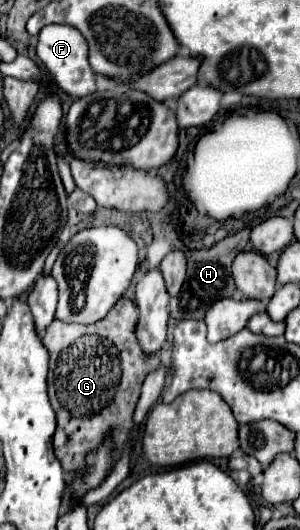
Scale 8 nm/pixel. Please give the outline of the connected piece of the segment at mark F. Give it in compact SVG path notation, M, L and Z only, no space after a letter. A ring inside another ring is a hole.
M48 24L48 26L44 26L38 34L36 56L42 60L42 64L48 68L48 72L54 76L56 84L64 92L68 92L72 96L86 96L86 94L96 90L94 72L88 64L88 44L76 28L72 28L68 24Z

